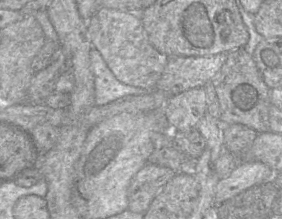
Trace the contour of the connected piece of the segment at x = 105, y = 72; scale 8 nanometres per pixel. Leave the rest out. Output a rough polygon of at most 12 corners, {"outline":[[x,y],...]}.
{"outline":[[90,50],[94,102],[106,105],[149,90],[114,76],[100,52]]}

